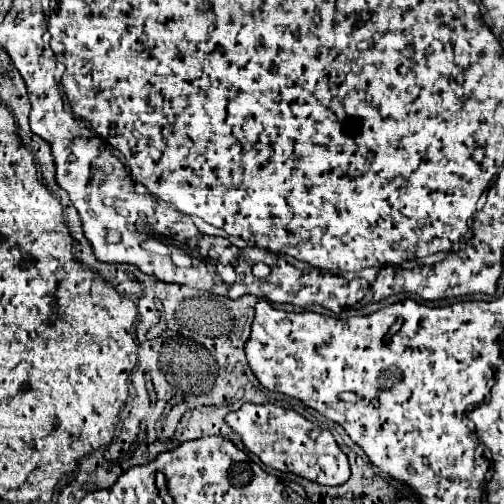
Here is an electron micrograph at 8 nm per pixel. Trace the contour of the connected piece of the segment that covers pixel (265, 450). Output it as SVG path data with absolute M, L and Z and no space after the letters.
M243 404L241 410L227 414L225 422L243 440L245 448L259 456L259 460L269 468L293 472L323 486L337 486L349 480L349 460L331 432L305 420L295 410L285 410L275 404Z

